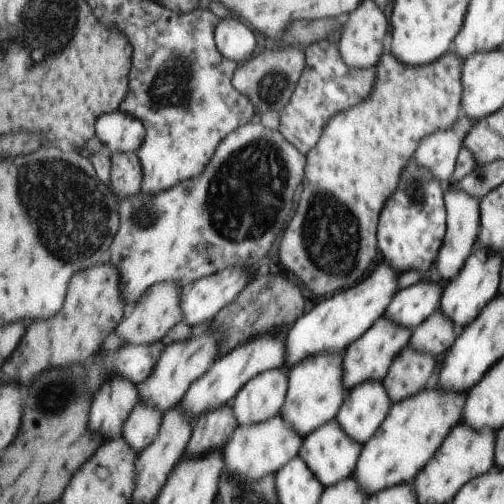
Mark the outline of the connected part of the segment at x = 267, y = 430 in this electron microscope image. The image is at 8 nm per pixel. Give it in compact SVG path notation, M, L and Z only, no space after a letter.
M281 414L261 423L238 426L236 434L223 448L225 470L221 479L221 482L223 482L221 486L224 488L225 475L229 476L229 480L235 486L239 486L239 484L249 482L249 480L261 480L263 476L276 474L286 464L289 464L293 458L299 456L304 442L304 437L301 434L297 434L293 430L293 426L283 420Z

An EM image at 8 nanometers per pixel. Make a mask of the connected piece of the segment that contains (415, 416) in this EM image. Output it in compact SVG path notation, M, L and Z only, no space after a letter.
M437 386L422 390L429 392L421 392L421 396L413 396L413 400L405 400L405 404L399 402L392 404L379 430L367 443L363 443L360 458L357 459L351 478L367 497L385 491L385 488L395 484L412 482L423 470L423 466L431 460L431 456L435 454L447 432L452 430L451 426L459 420L463 408L461 394L443 392Z

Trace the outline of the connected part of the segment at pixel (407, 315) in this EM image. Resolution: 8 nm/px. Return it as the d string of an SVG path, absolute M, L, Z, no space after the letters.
M422 279L415 284L399 289L393 296L389 306L385 308L384 316L401 326L401 328L415 328L428 316L440 308L443 285L438 279Z

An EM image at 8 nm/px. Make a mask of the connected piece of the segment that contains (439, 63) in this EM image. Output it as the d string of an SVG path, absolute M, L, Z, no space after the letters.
M385 52L375 66L373 90L365 100L357 102L331 119L323 138L308 154L305 169L305 188L299 200L295 218L291 220L287 232L283 234L278 254L284 271L292 273L300 280L308 296L335 295L359 282L359 278L369 272L375 260L375 226L377 216L385 200L397 188L401 170L413 156L415 148L425 136L453 126L461 116L462 61L455 52L445 52L435 62L425 66L405 66Z

